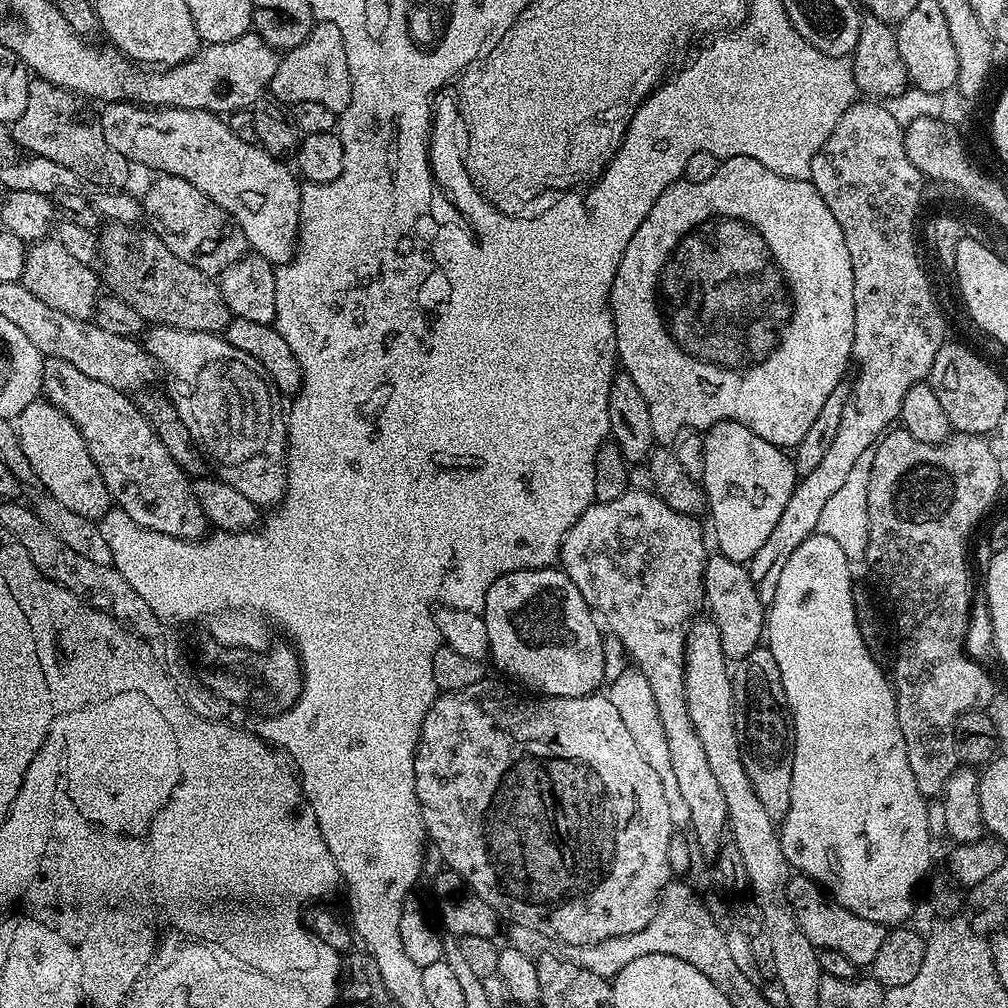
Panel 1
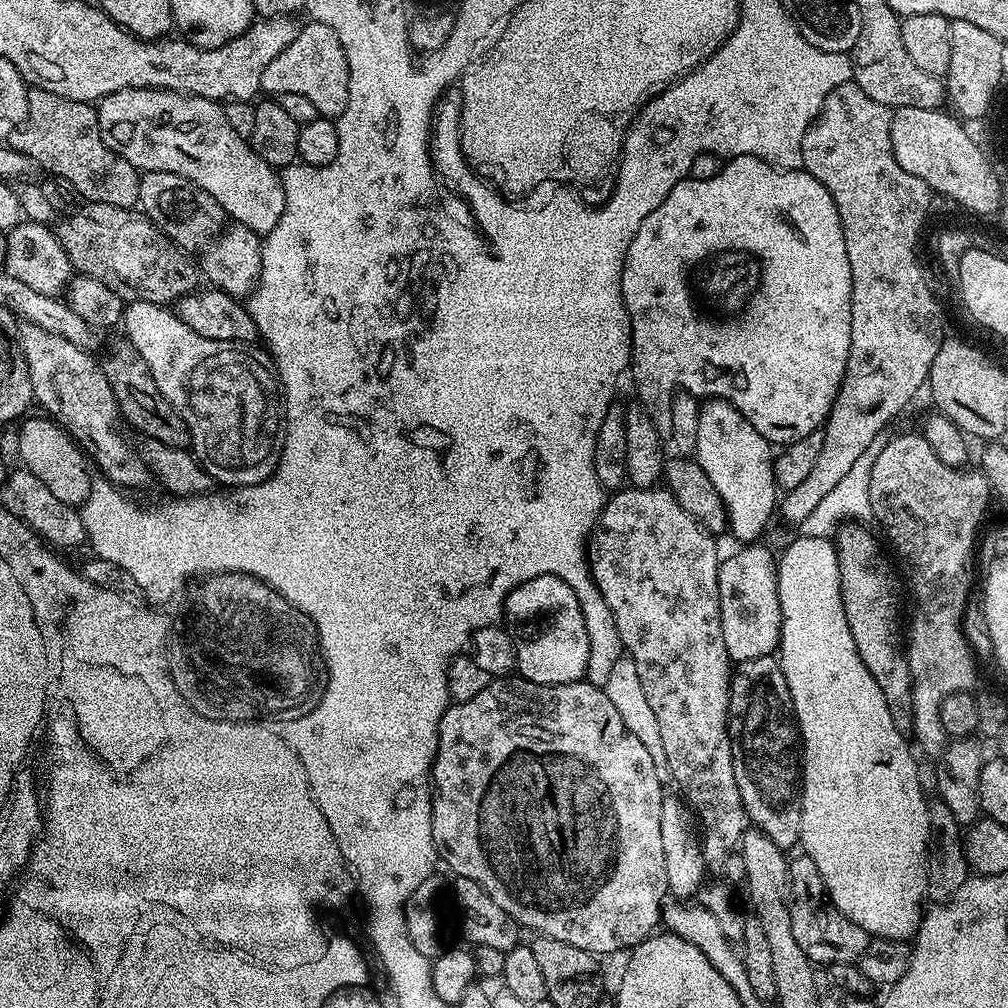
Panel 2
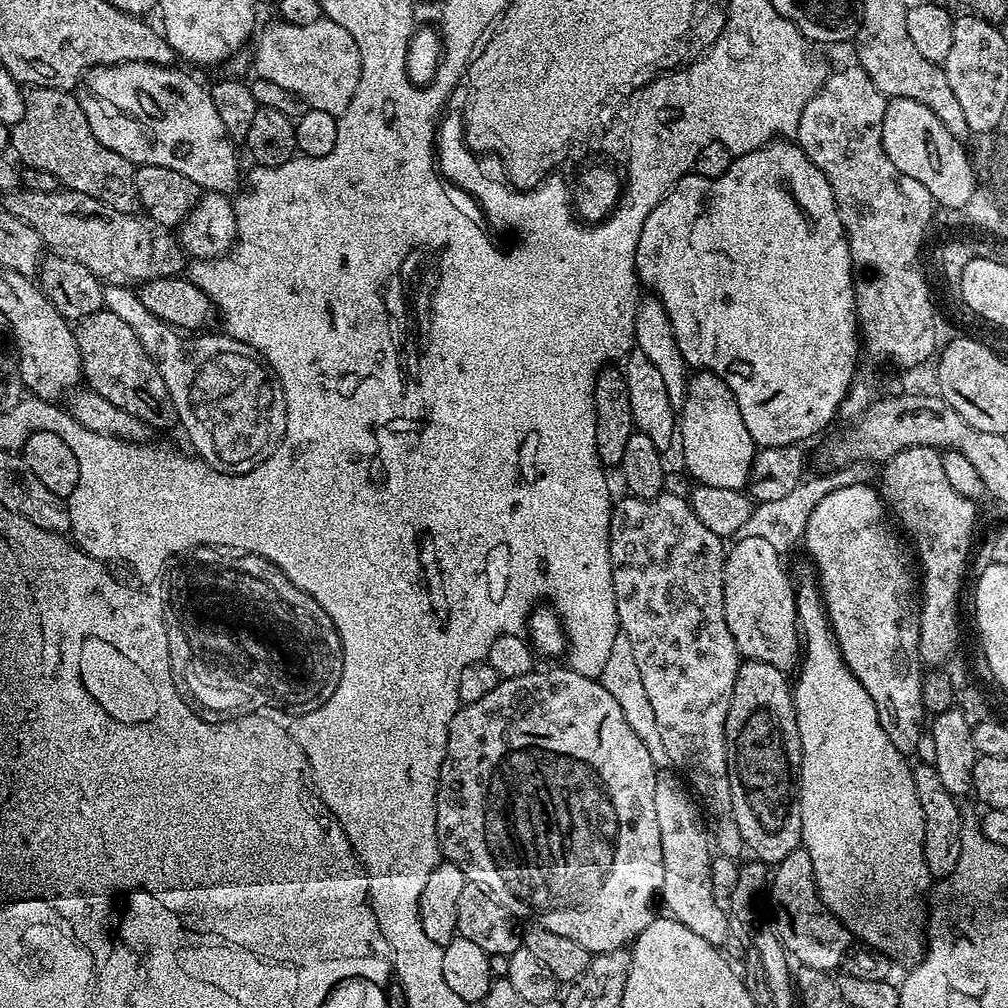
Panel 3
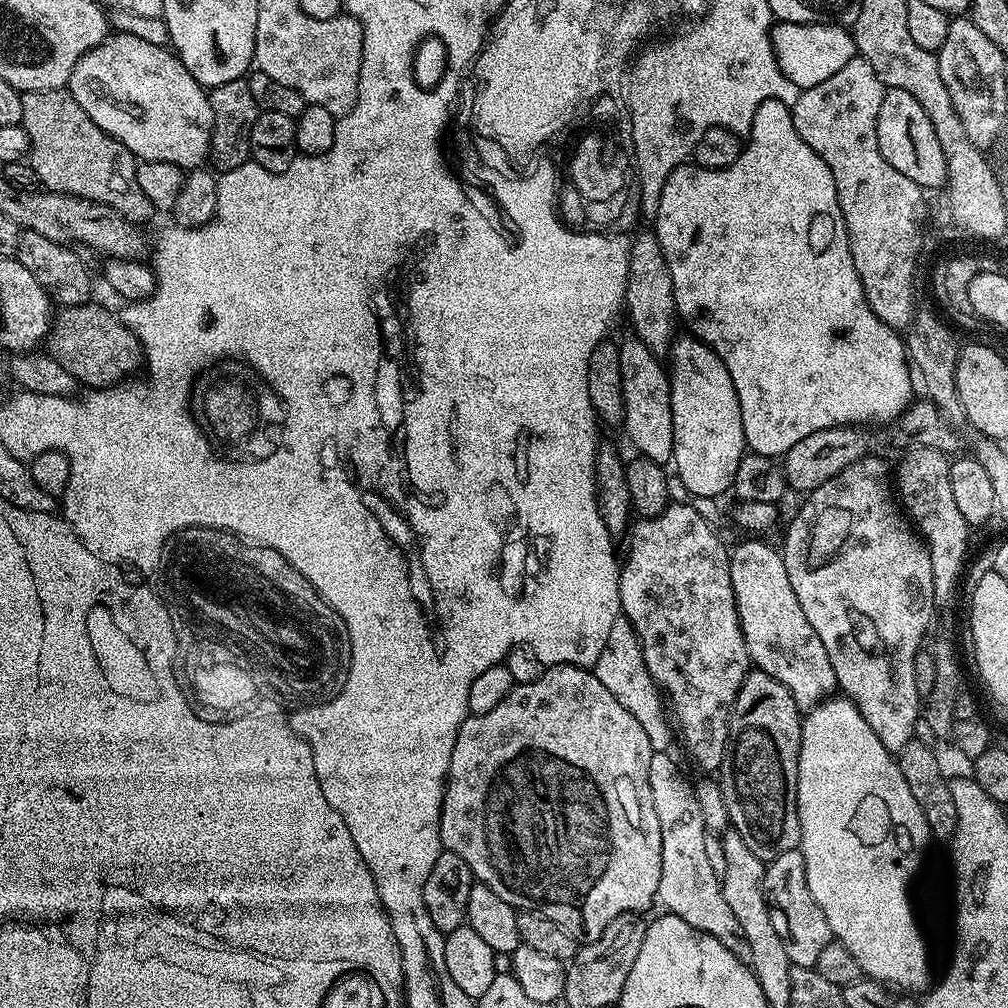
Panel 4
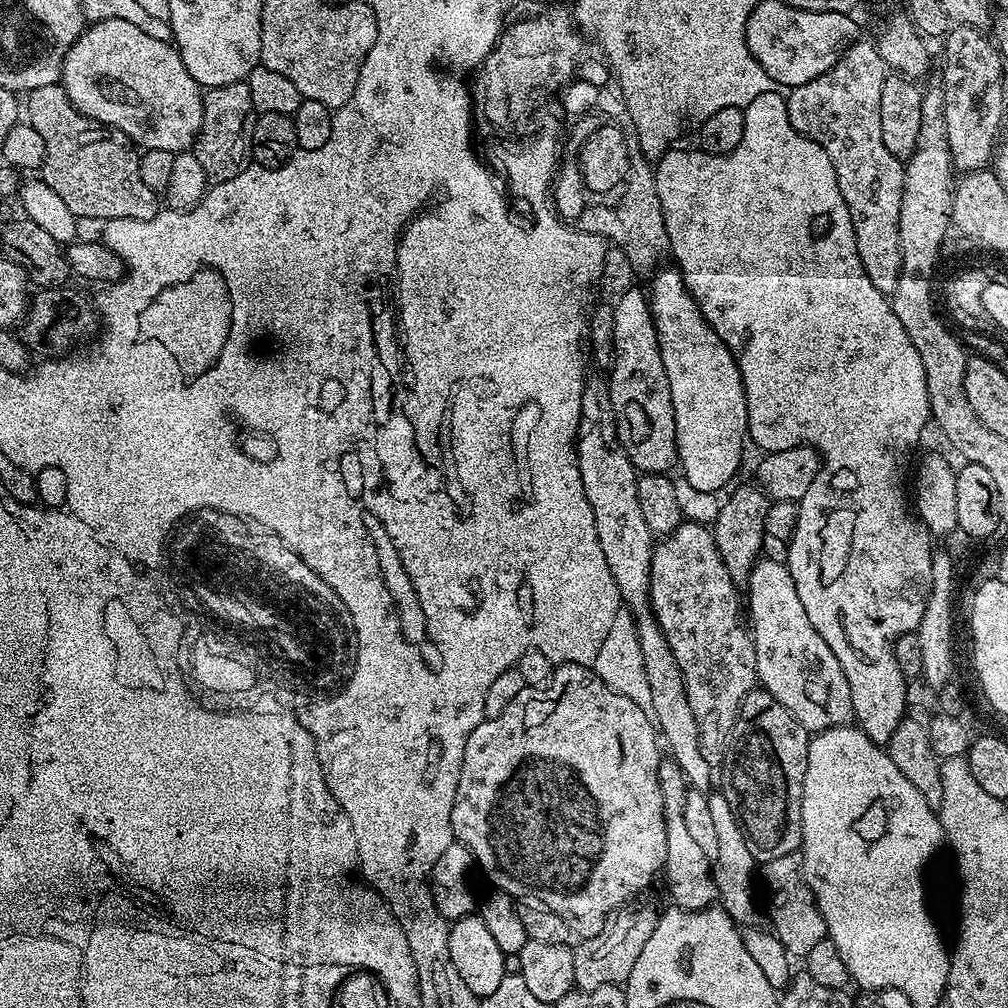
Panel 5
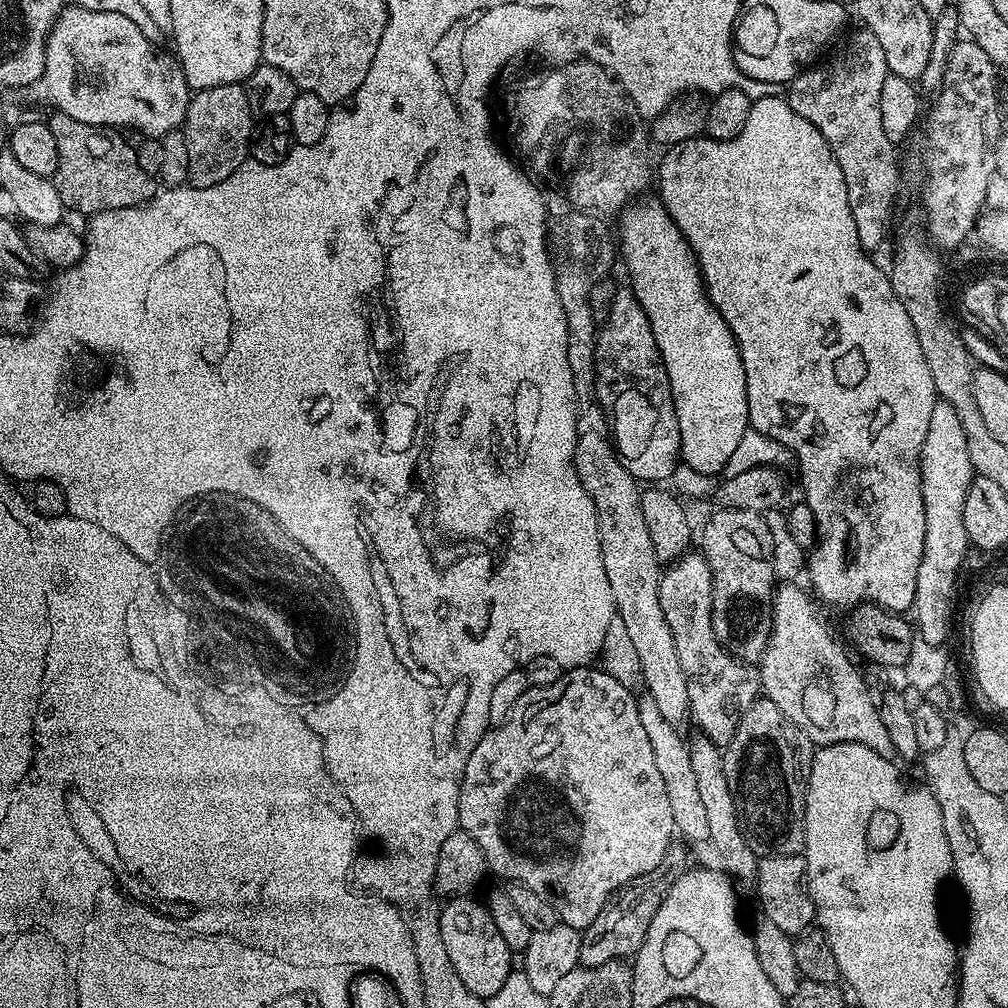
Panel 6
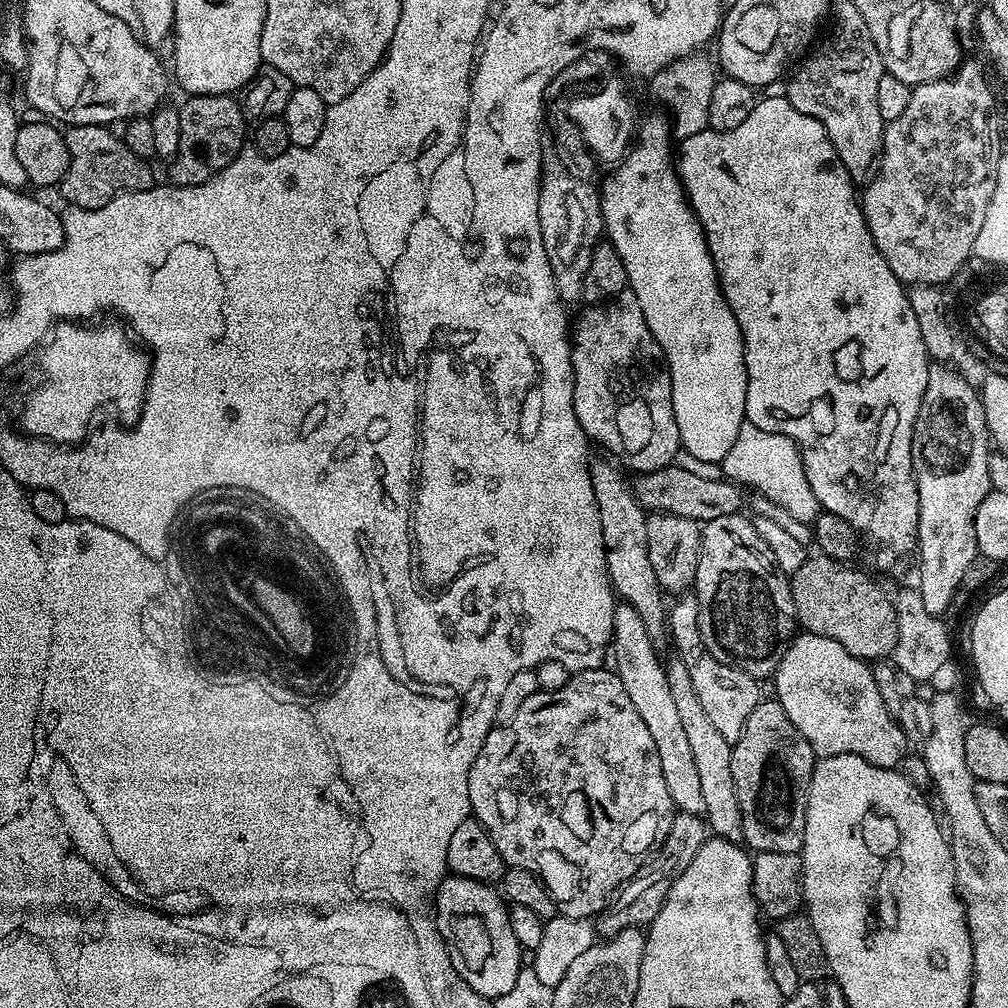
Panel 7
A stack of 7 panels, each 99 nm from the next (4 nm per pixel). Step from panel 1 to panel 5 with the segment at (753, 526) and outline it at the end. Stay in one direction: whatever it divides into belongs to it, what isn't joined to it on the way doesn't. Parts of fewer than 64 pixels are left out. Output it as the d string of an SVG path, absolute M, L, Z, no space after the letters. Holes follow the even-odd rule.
M661 267L650 283L652 321L674 406L678 468L690 486L719 493L720 488L735 478L748 436L748 407L742 374L722 338L714 334L702 310L698 310L680 277L679 268Z

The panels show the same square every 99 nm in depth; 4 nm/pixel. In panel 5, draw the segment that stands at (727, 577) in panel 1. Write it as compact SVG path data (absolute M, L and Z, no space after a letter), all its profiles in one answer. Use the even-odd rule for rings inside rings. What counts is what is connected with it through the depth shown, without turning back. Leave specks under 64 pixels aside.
M761 558L757 560L756 565L752 567L752 572L748 576L746 585L746 604L752 607L752 624L750 620L750 631L752 633L752 641L754 642L754 650L756 651L756 678L759 687L763 691L774 694L774 698L778 698L778 702L782 702L782 706L786 706L786 710L790 710L790 714L794 714L794 718L801 726L810 734L824 732L828 728L838 728L847 725L853 719L852 703L850 702L850 686L846 682L846 674L842 674L842 666L838 666L838 658L834 658L834 650L830 650L830 646L826 646L826 641L822 639L822 634L818 634L818 630L814 630L814 626L810 623L810 617L806 615L806 609L802 606L802 598L798 598L798 590L794 590L794 578L790 574L787 563L783 559L767 560Z

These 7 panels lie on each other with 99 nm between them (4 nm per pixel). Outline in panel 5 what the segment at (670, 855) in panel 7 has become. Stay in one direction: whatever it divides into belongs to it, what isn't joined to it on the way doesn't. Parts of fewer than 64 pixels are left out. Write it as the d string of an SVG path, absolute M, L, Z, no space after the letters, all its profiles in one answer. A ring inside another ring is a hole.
M633 898L623 904L609 916L602 931L581 939L580 945L575 945L574 985L579 991L589 992L598 986L623 985L628 981L634 962L638 962L638 954L642 954L642 946L646 946L650 934L654 934L654 926L658 926L662 915L661 909L644 899Z

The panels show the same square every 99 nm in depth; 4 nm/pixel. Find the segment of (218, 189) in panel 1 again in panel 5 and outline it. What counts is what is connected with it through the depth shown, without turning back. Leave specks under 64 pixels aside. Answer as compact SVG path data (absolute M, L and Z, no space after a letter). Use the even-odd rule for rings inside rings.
M110 18L89 23L66 54L62 83L78 112L122 130L141 149L187 152L200 133L204 100L200 84L190 70L186 70L179 52L169 41L150 38L150 34L146 34L146 30L138 30L134 22Z

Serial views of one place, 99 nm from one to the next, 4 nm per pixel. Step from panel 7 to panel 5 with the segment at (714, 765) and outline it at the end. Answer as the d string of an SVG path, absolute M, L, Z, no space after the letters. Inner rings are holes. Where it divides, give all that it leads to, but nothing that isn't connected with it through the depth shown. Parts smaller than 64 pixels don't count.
M716 790L708 796L712 825L718 837L718 858L711 861L713 880L717 886L719 903L740 926L756 926L762 920L762 900L758 895L758 862L750 854L748 839L740 829L738 818L724 797L723 791Z

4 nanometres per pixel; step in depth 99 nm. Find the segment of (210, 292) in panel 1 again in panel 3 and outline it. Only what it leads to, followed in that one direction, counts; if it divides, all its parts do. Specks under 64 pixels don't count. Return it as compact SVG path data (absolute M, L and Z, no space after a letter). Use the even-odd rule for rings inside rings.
M17 190L3 197L3 211L22 218L40 236L49 253L82 262L104 284L127 284L139 286L148 280L163 276L180 276L186 268L186 253L180 246L179 239L169 229L163 228L147 214L119 212L107 207L100 200L90 198L81 192L57 190L55 192L30 192Z

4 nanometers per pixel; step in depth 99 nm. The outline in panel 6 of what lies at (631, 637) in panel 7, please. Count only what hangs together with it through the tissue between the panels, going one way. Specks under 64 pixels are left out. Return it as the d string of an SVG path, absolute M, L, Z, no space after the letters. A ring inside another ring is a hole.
M649 698L641 699L639 706L642 727L646 729L646 735L654 753L654 762L658 765L659 772L662 773L662 783L666 786L666 798L670 798L670 814L674 814L676 832L684 835L685 841L707 841L710 829L706 809L698 791L698 782L694 779L688 744L680 737L681 729L668 722Z

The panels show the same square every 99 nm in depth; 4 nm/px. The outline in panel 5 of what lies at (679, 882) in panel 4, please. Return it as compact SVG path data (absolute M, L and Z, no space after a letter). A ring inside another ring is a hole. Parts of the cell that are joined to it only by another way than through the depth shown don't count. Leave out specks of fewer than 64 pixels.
M671 758L661 759L659 764L659 786L664 798L664 821L667 823L667 858L664 862L664 879L673 898L672 902L688 911L700 911L711 907L718 898L717 886L713 880L711 861L706 858L699 845L687 831L685 820L685 794L688 791L679 766Z

